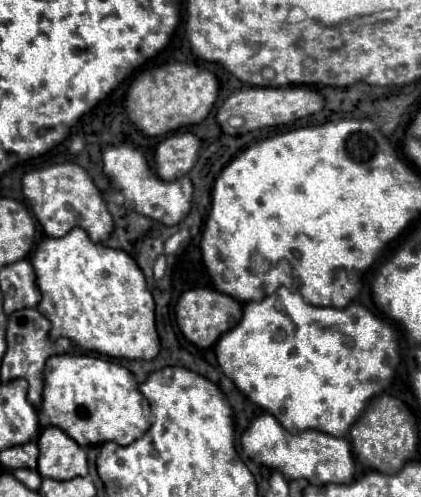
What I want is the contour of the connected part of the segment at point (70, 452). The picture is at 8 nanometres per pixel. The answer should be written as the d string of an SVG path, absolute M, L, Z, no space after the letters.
M46 426L38 438L38 472L42 478L72 480L88 474L86 452L60 428Z

